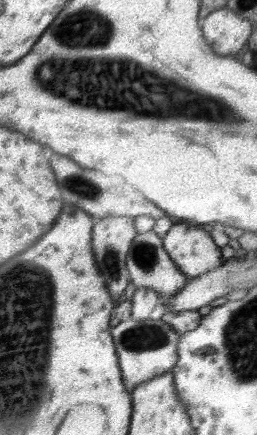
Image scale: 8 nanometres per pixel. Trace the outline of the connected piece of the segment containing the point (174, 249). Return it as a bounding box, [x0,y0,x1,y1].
[163,223,224,279]

